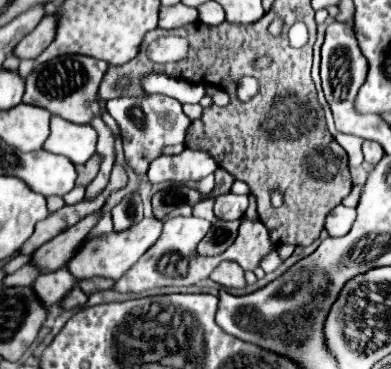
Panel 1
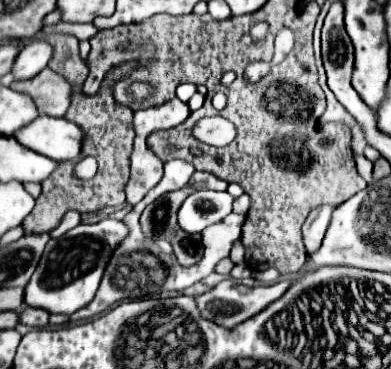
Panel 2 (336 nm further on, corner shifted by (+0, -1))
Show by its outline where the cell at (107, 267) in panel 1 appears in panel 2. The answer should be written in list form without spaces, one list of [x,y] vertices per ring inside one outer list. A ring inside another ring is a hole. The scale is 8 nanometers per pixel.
[[[108,217],[94,225],[80,223],[78,227],[64,233],[60,239],[50,239],[32,279],[24,289],[24,303],[38,309],[42,307],[48,313],[64,315],[72,315],[80,307],[86,307],[98,291],[100,277],[112,251],[126,237],[126,233],[128,229],[122,221]]]

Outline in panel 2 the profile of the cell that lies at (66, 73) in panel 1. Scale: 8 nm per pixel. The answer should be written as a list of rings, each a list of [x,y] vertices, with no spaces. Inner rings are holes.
[[[48,67],[28,81],[14,81],[10,87],[14,91],[28,93],[34,99],[38,111],[44,115],[64,117],[64,113],[70,107],[70,95],[72,95],[70,83]]]

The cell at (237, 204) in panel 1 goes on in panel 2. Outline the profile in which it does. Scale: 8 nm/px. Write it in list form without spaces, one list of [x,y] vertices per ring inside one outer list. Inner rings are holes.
[[[194,191],[178,209],[178,225],[186,233],[200,233],[204,227],[222,221],[232,211],[234,197],[218,191]]]

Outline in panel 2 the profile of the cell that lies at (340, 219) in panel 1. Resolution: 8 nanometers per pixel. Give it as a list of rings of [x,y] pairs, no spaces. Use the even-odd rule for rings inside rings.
[[[324,205],[324,207],[316,207],[310,211],[306,223],[302,225],[302,235],[304,235],[304,245],[306,245],[306,253],[312,255],[316,249],[320,249],[324,233],[330,225],[330,217],[332,217],[334,207],[332,205]]]

